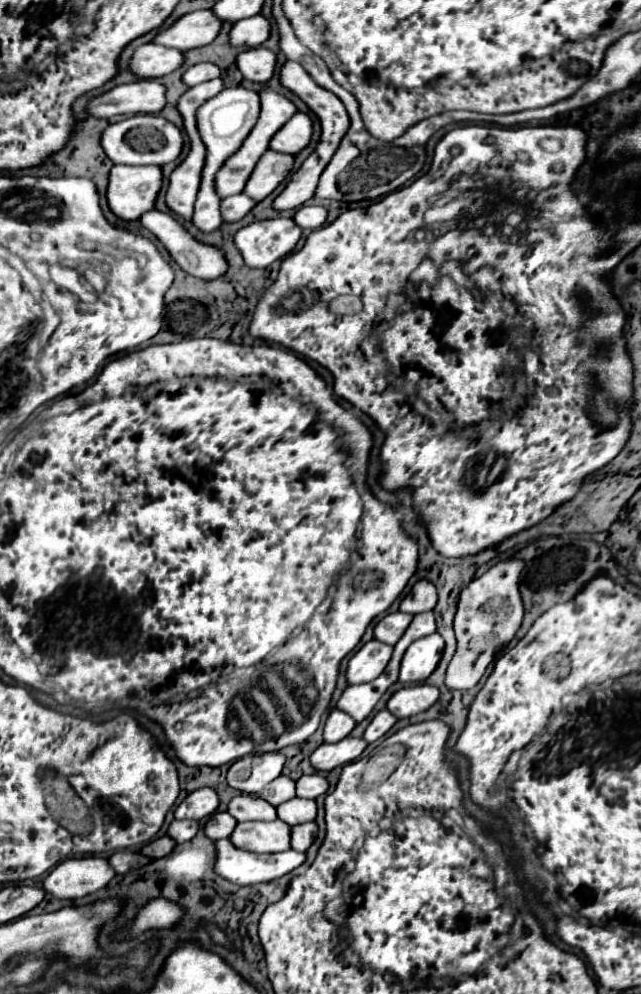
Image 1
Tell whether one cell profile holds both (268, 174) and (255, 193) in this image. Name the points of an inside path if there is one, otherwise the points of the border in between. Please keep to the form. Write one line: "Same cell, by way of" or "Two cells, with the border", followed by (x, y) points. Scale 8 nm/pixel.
Same cell, by way of (266, 185)

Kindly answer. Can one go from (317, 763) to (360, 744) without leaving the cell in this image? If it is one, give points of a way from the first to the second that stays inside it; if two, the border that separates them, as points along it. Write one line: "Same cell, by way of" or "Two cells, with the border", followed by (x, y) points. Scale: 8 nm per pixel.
Same cell, by way of (338, 754)

